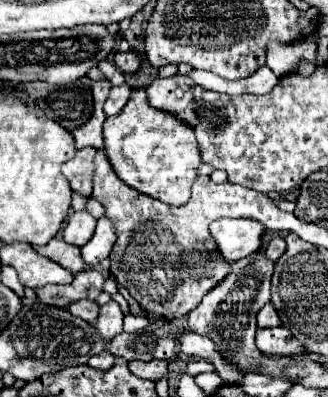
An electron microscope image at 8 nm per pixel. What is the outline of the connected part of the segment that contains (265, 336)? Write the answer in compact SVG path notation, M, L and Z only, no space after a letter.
M283 326L259 328L257 348L267 356L307 356L305 348L301 348L301 344Z

